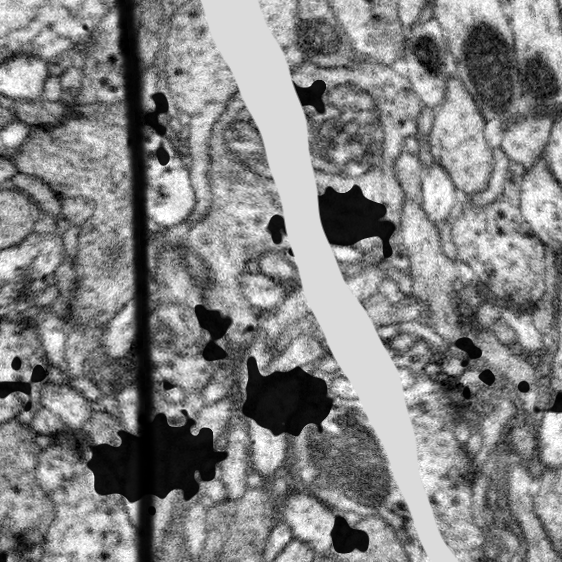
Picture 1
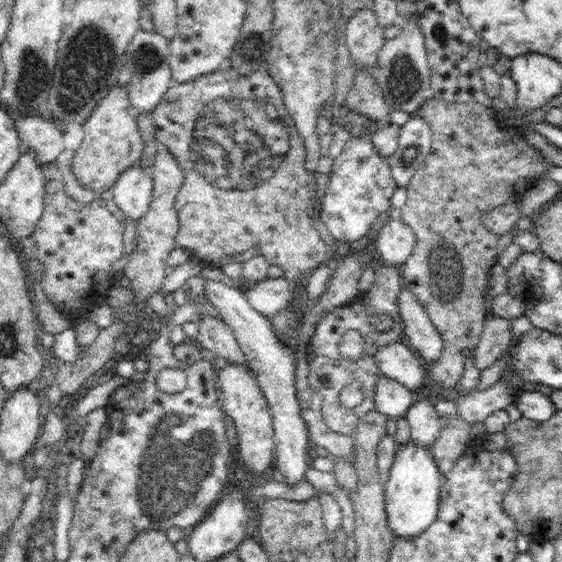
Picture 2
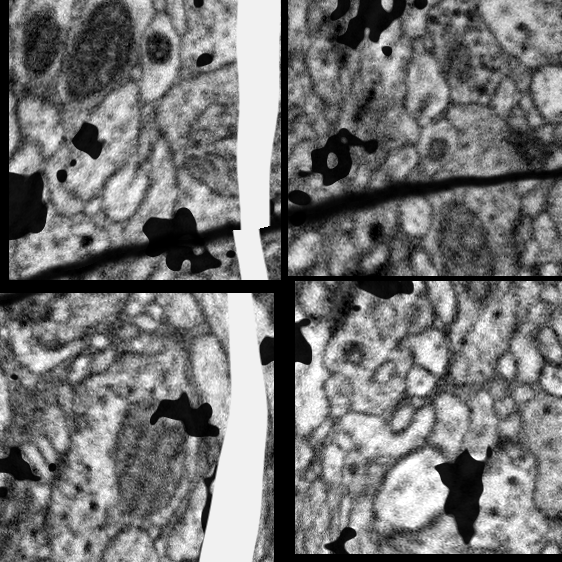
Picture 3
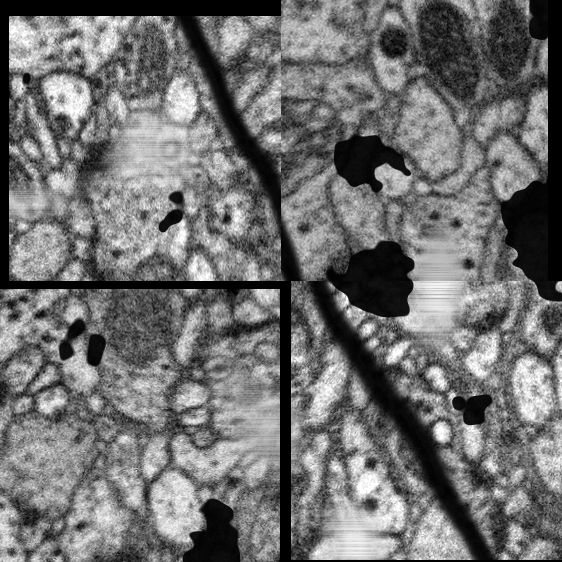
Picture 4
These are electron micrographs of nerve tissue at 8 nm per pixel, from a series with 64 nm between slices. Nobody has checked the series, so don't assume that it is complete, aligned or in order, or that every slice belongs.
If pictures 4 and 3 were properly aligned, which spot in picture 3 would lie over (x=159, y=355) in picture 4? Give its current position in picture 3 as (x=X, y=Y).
(x=459, y=302)

